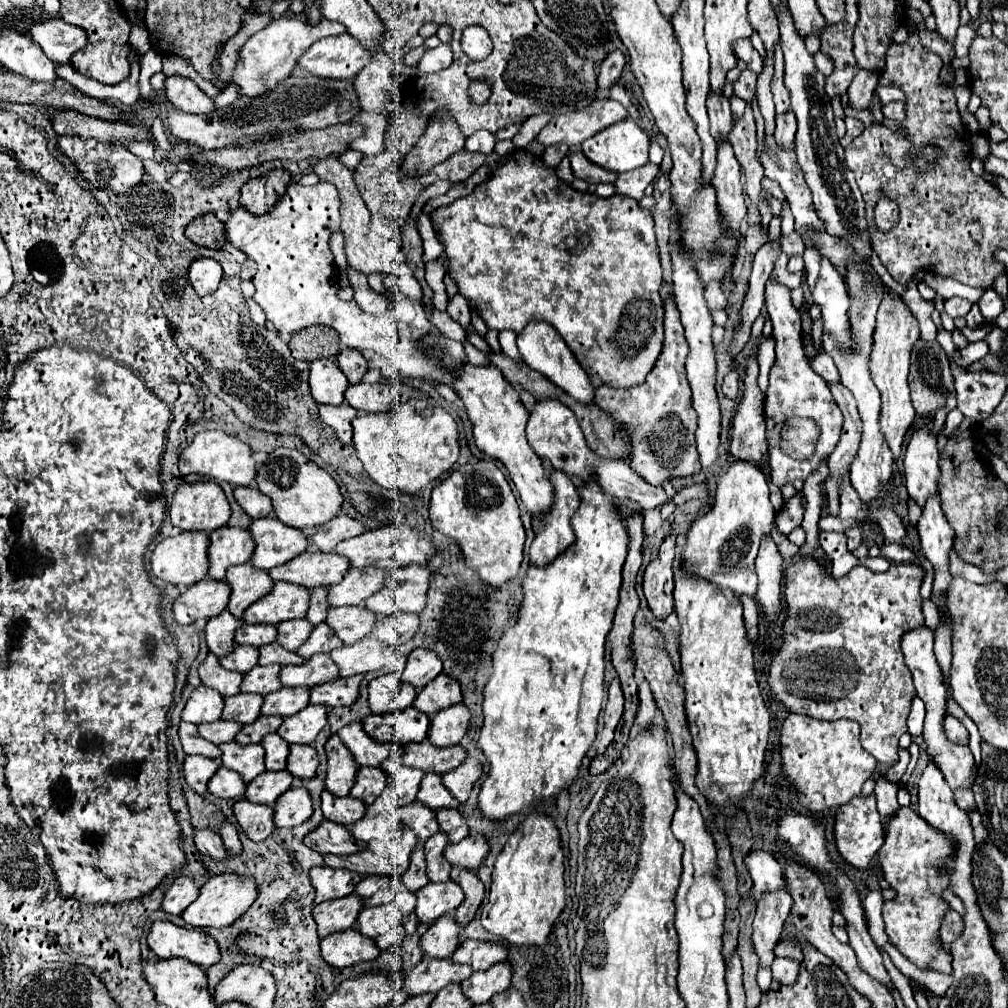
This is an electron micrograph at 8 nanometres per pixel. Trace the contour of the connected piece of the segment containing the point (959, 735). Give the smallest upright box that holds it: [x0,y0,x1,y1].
[945,715,969,745]

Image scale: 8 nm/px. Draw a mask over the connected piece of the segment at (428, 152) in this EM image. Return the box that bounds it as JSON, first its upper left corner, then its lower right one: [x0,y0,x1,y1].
[401,111,465,177]

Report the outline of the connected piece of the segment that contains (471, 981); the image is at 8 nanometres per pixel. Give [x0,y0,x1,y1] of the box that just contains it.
[461,961,513,1003]

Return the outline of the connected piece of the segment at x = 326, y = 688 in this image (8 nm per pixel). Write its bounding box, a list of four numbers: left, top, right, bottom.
[311,675,363,707]

